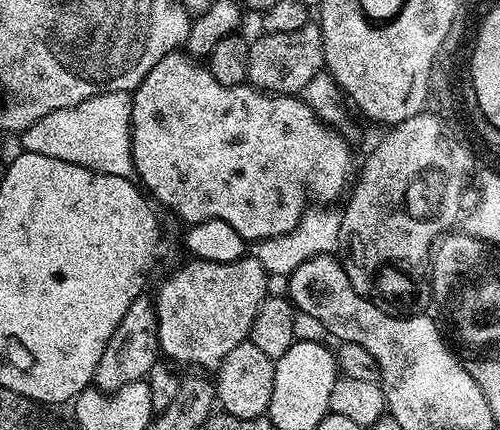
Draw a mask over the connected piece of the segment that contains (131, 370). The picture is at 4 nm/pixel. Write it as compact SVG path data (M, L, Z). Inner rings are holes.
M141 294L138 299L122 314L122 322L114 330L114 334L108 340L106 350L102 350L102 358L96 367L94 377L95 387L101 392L116 392L122 386L126 386L135 380L147 377L153 367L158 364L161 355L158 342L158 322L156 321L156 306L147 295Z

